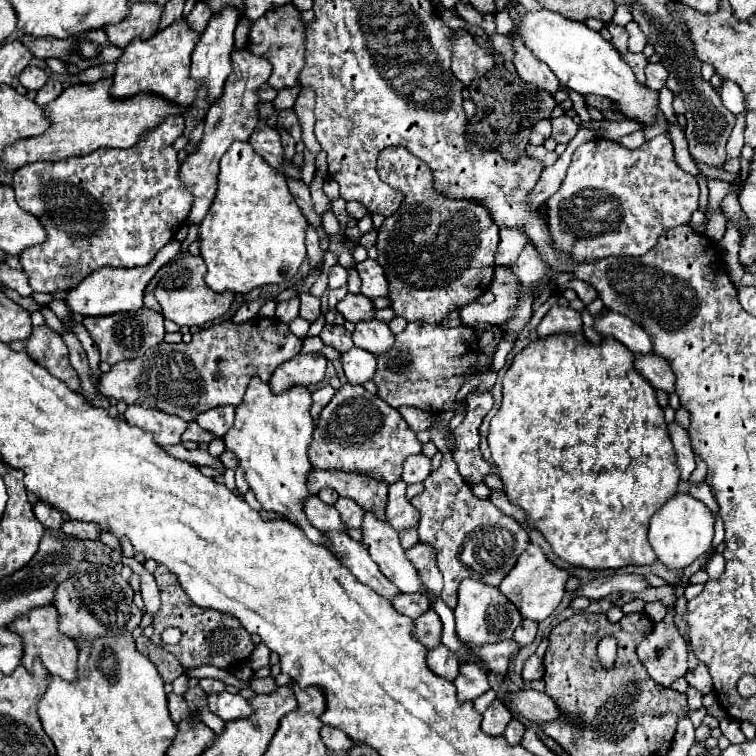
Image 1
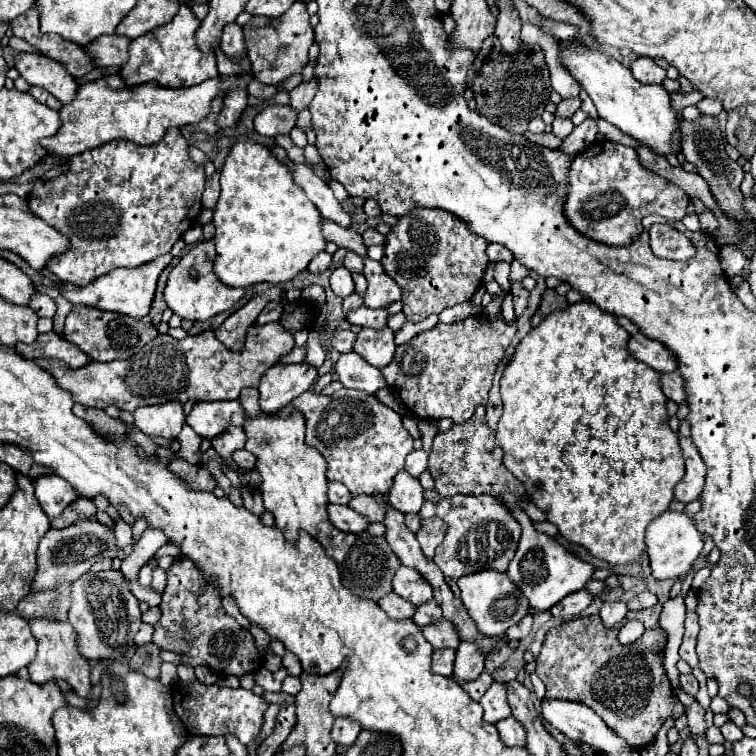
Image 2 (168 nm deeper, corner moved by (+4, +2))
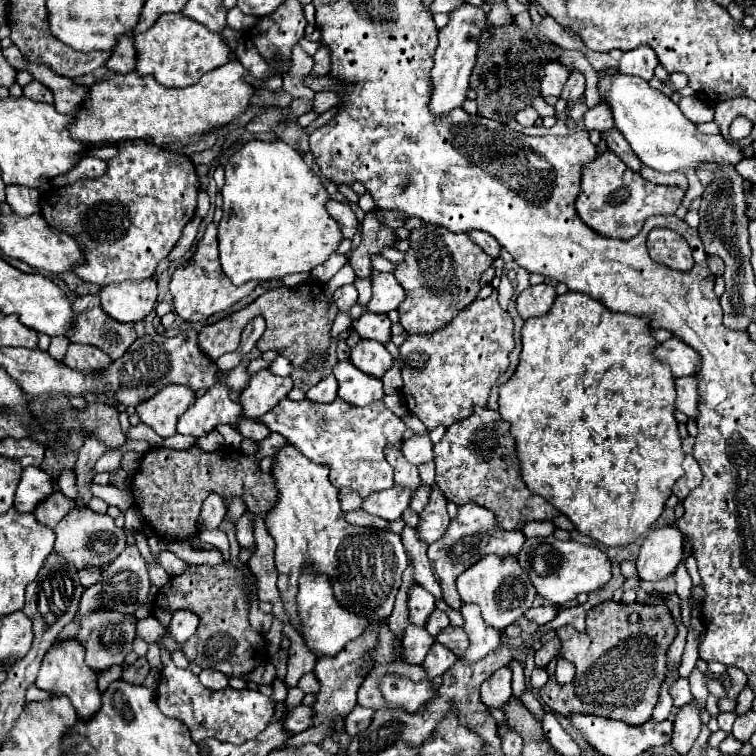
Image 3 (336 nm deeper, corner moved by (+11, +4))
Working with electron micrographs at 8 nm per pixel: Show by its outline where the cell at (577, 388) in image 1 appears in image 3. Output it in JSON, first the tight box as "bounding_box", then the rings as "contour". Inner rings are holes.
{"bounding_box":[498,291,684,547],"contour":[[[568,291],[564,295],[558,295],[552,309],[544,317],[528,319],[522,327],[522,353],[520,363],[514,371],[514,375],[498,387],[498,405],[500,405],[500,417],[510,423],[510,433],[516,441],[516,455],[520,461],[520,475],[526,483],[526,487],[544,497],[548,503],[556,507],[562,515],[566,515],[576,531],[582,535],[606,545],[606,547],[624,547],[634,543],[640,535],[644,535],[650,525],[662,515],[664,503],[672,493],[672,485],[684,475],[682,471],[682,447],[680,447],[680,435],[674,419],[674,377],[670,373],[670,367],[658,361],[652,355],[652,349],[656,347],[656,341],[650,337],[650,325],[646,317],[634,317],[626,313],[612,313],[602,307],[600,301],[594,301],[592,297],[584,293]]]}

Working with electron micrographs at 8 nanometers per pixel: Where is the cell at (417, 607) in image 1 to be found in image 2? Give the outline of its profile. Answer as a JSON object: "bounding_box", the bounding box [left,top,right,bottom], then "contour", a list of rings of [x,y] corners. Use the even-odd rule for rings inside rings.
{"bounding_box":[415,599,443,627],"contour":[[[431,599],[427,605],[419,605],[417,613],[415,613],[415,623],[419,627],[425,627],[425,625],[431,625],[431,623],[437,623],[443,619],[443,611],[441,607],[437,605],[435,599]]]}

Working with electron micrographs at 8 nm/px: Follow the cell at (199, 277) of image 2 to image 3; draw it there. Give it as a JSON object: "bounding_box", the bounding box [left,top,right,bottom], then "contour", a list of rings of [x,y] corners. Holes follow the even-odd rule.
{"bounding_box":[170,223,258,321],"contour":[[[212,223],[206,229],[204,237],[200,239],[192,261],[184,267],[178,267],[172,275],[170,293],[174,297],[174,309],[184,321],[206,321],[210,315],[230,309],[236,301],[246,297],[258,285],[258,281],[248,281],[248,283],[242,283],[242,285],[234,285],[222,273],[220,259],[218,259],[218,239],[216,239],[216,235],[218,235],[218,229]]]}

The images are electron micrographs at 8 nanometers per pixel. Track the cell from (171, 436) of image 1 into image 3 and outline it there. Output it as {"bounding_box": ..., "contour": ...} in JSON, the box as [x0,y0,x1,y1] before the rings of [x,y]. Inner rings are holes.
{"bounding_box":[136,385,194,437],"contour":[[[168,385],[152,399],[146,399],[136,407],[140,421],[152,427],[160,437],[172,437],[176,433],[178,417],[194,403],[194,391],[180,385]]]}

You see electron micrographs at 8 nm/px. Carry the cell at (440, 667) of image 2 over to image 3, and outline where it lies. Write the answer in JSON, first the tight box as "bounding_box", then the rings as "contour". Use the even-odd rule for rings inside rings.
{"bounding_box":[422,643,458,679],"contour":[[[434,643],[432,649],[428,651],[422,667],[424,667],[424,671],[428,673],[428,677],[434,679],[434,677],[444,675],[456,661],[458,661],[458,657],[456,657],[448,647],[444,647],[444,645],[440,645],[440,643]]]}

